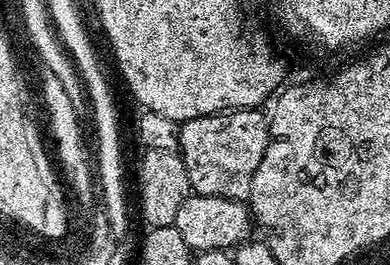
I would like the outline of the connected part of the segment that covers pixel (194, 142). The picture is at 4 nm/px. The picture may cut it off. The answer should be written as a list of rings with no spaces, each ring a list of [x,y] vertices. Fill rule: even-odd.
[[[234,108],[180,124],[178,151],[195,195],[247,201],[254,170],[258,170],[270,139],[270,120],[262,113],[260,108]]]

